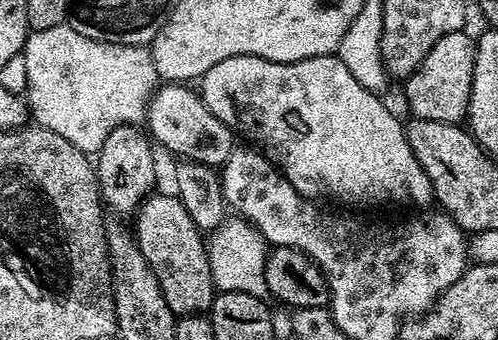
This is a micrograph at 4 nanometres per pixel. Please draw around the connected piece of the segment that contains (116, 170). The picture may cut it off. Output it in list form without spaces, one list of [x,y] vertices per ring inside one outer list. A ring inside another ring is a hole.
[[[141,126],[117,127],[108,133],[104,145],[96,152],[98,189],[105,204],[115,216],[133,216],[155,190],[155,170],[152,163],[152,139]]]

